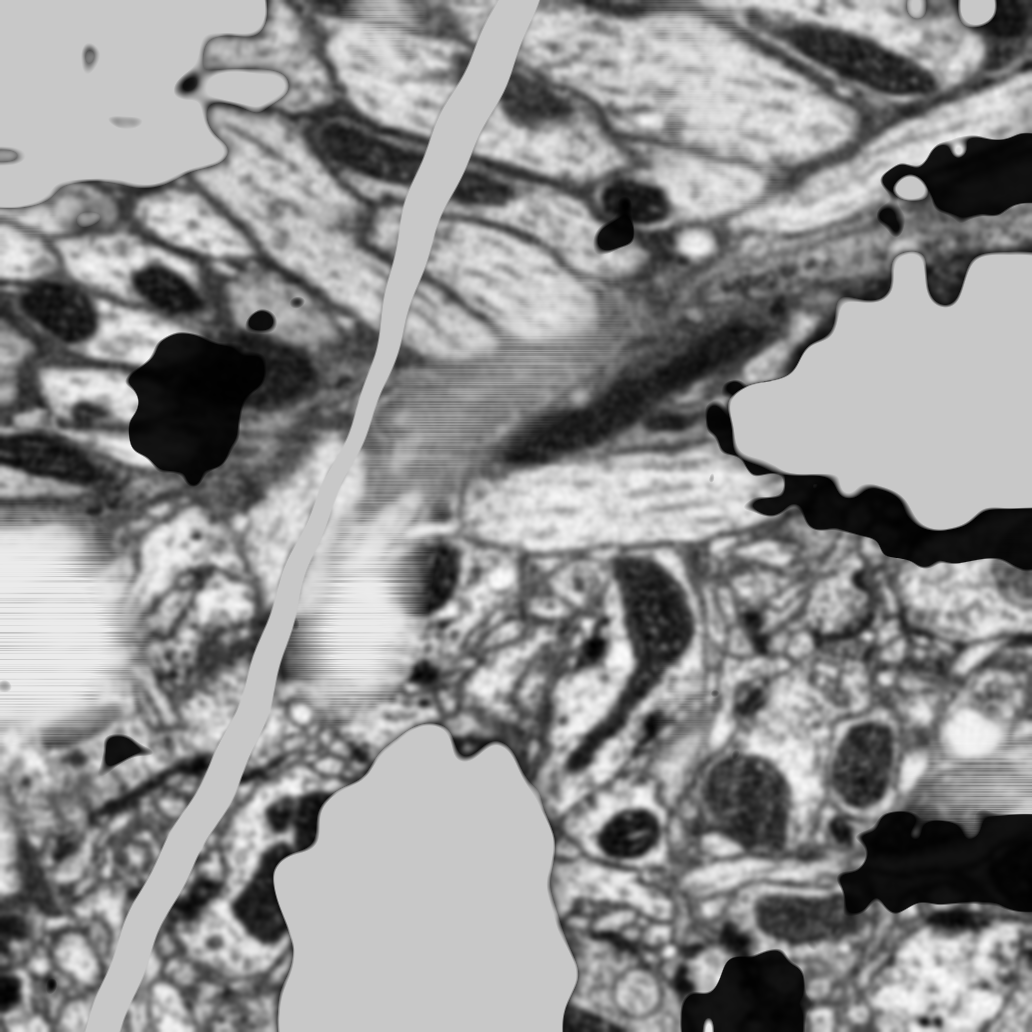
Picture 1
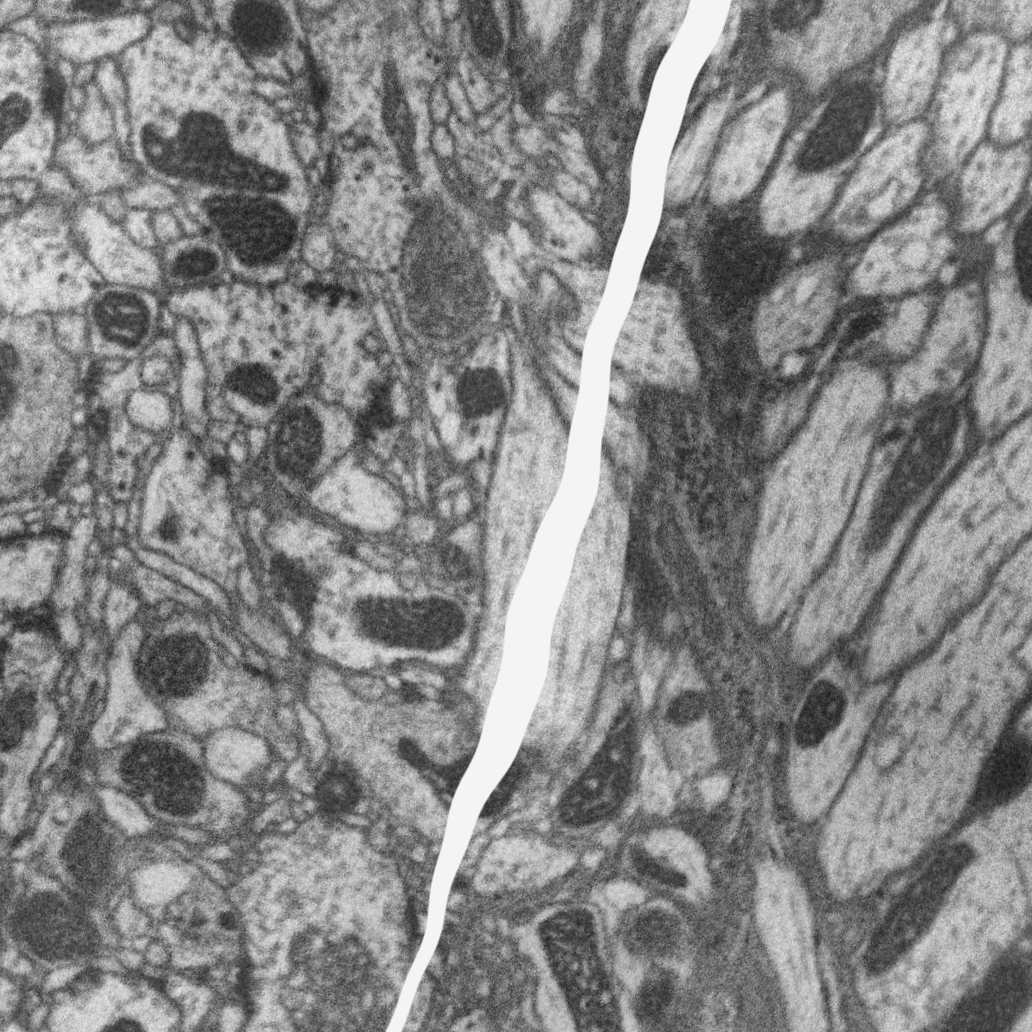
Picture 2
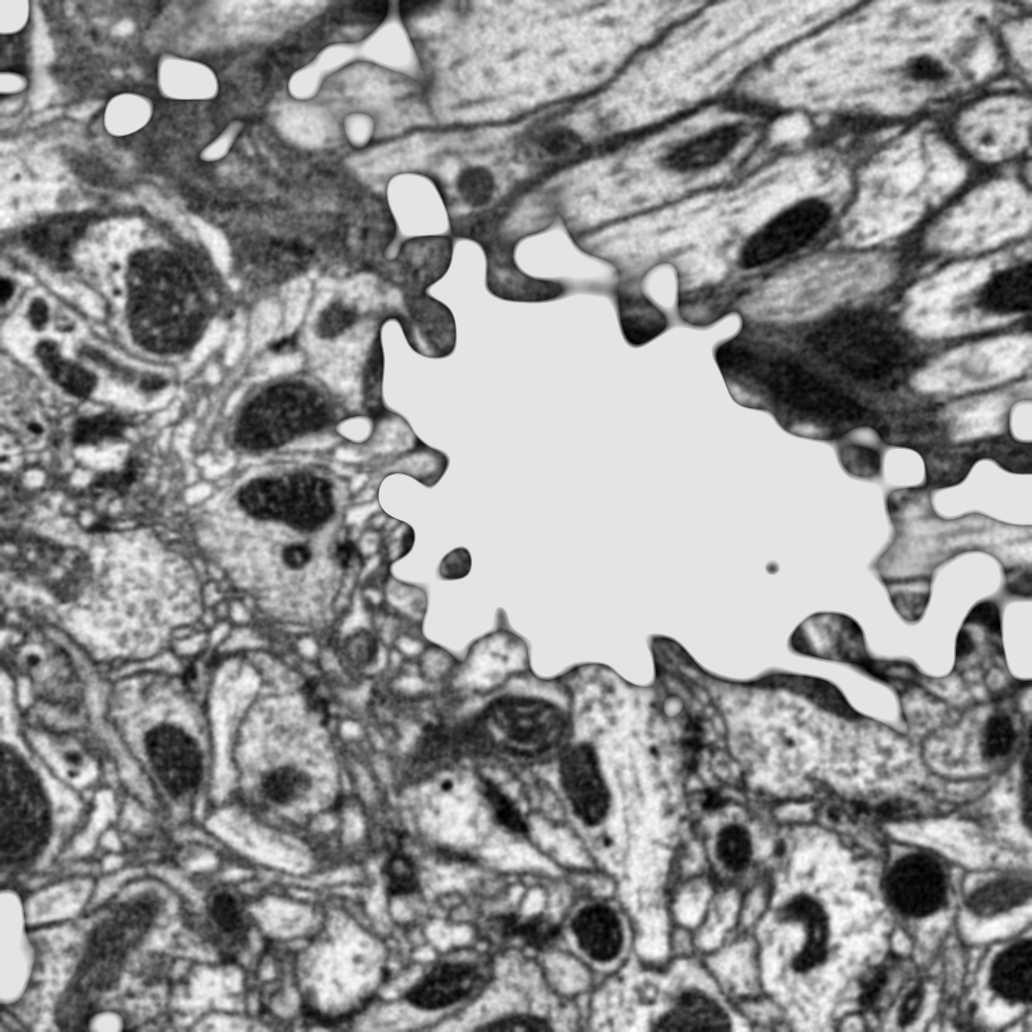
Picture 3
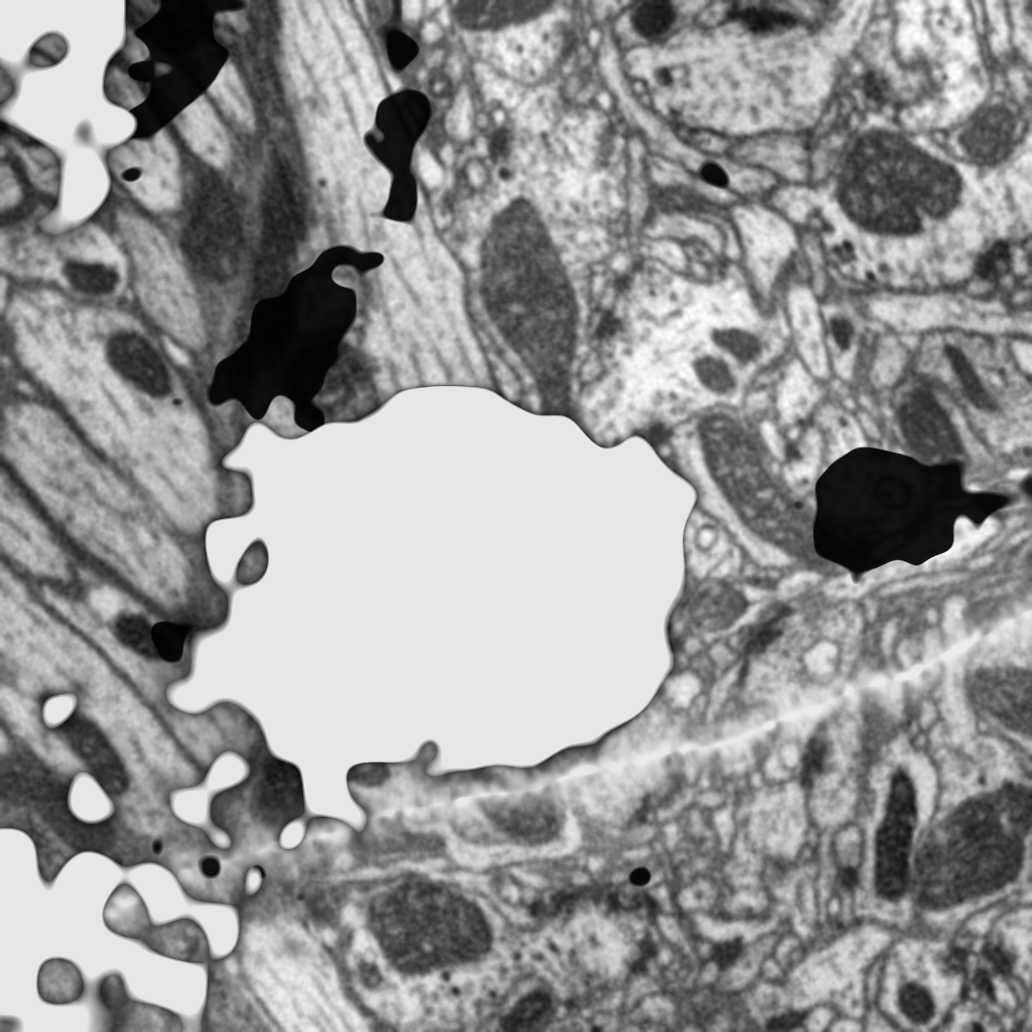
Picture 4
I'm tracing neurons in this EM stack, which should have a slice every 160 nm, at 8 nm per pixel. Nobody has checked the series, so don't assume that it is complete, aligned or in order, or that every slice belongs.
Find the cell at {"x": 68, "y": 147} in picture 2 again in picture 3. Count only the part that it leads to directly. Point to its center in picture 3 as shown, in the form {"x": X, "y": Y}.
{"x": 735, "y": 965}

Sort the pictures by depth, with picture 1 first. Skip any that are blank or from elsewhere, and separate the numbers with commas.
1, 2, 3, 4

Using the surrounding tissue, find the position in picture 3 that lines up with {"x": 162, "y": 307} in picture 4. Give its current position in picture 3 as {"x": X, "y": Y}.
{"x": 840, "y": 264}

